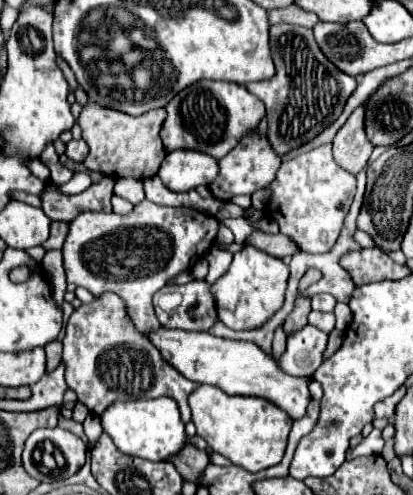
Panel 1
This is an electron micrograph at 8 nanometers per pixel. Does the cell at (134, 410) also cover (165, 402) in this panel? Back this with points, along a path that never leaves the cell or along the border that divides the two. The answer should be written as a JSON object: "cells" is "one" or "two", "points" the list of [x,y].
{"cells":"one","points":[[153,421]]}

